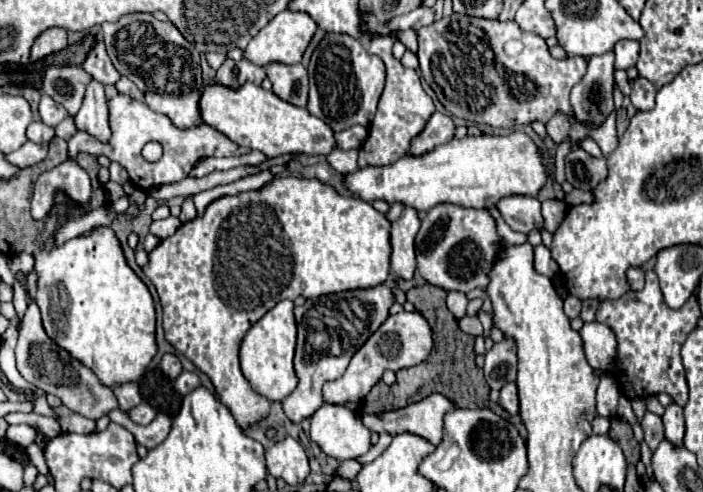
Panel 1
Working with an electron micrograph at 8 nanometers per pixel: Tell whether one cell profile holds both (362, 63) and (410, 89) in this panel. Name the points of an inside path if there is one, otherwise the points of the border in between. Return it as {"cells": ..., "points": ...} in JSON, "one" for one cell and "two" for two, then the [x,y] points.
{"cells":"two","points":[[364,41],[366,51],[370,55],[377,55],[382,59],[386,72],[385,87],[377,106],[377,113],[368,128]]}

